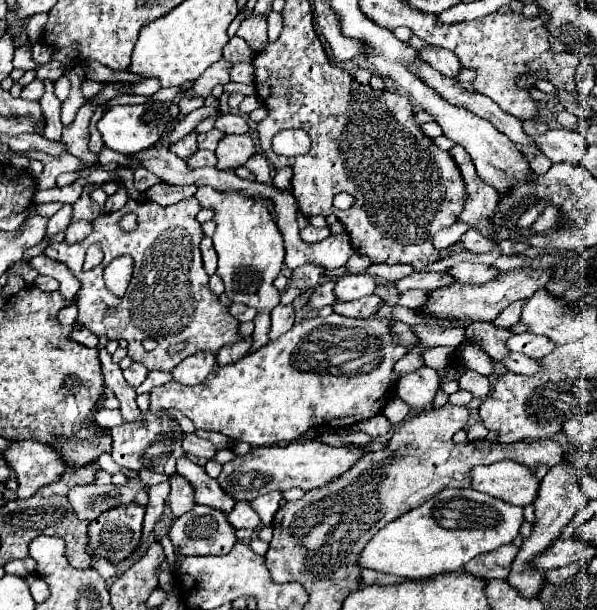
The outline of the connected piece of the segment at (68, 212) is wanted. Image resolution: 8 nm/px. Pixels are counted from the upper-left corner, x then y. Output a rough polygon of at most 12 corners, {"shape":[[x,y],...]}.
{"shape":[[64,205],[48,221],[48,235],[66,229],[72,221],[72,205]]}

